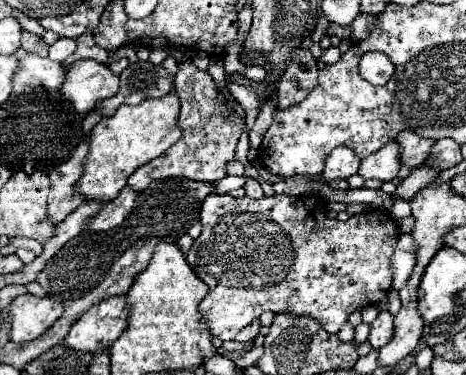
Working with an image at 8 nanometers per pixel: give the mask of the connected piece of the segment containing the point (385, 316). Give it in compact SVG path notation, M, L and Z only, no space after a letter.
M380 312L378 318L372 322L372 330L370 330L370 344L372 348L382 348L386 346L386 342L392 340L394 334L394 316L390 312Z

